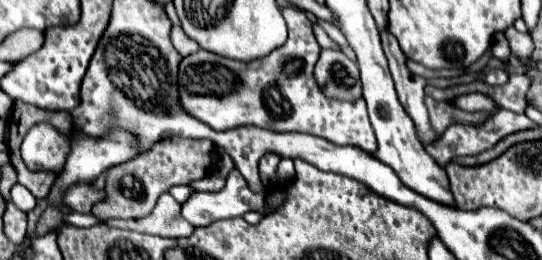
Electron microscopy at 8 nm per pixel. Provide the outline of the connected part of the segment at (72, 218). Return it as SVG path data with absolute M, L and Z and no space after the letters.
M66 212L66 216L64 216L64 220L66 220L66 224L72 224L72 226L94 226L94 224L98 224L100 220L90 212L90 214L80 214L80 212Z

